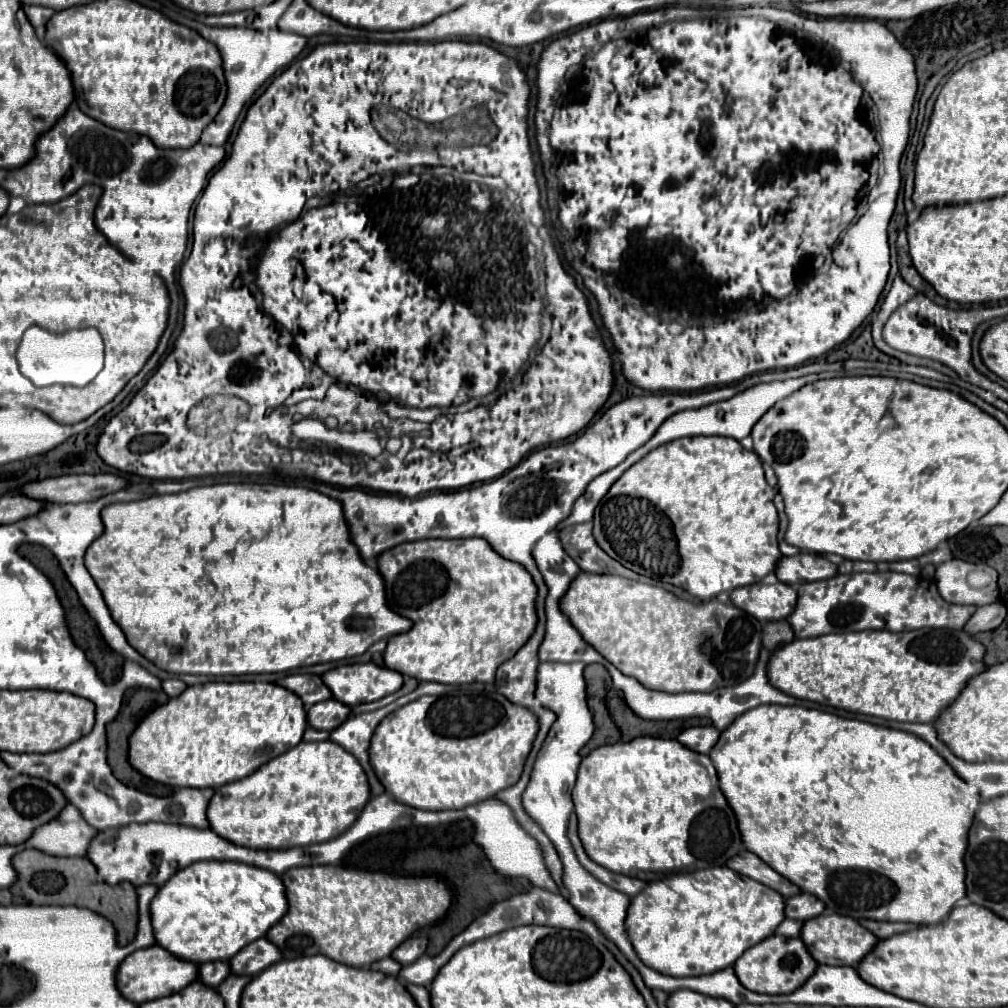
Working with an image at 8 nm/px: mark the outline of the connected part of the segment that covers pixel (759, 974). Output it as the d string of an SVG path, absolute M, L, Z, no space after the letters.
M770 936L768 940L762 940L762 944L752 946L740 960L736 960L734 970L742 986L746 986L752 992L760 994L788 994L794 992L812 976L816 970L816 962L812 956L808 956L808 950L804 950L804 942L798 938L786 938L786 936Z

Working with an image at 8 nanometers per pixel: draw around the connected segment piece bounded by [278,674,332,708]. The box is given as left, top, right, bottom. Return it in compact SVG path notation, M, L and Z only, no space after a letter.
M290 674L278 680L278 684L292 690L296 696L300 696L306 708L332 698L332 692L326 688L322 676L318 674Z

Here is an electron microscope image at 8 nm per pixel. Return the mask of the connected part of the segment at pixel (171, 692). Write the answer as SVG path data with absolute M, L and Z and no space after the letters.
M172 678L172 680L166 680L166 682L162 684L162 688L164 688L164 692L166 692L168 696L176 698L176 696L180 696L180 694L186 690L186 684L184 684L182 680L178 680L178 678Z

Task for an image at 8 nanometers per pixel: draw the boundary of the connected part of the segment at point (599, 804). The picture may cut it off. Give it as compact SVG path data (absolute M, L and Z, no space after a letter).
M644 736L626 744L596 748L580 764L572 800L586 854L600 866L618 874L652 882L670 872L692 872L706 866L724 866L742 850L742 838L734 812L720 792L718 772L710 756L694 752L678 740Z

